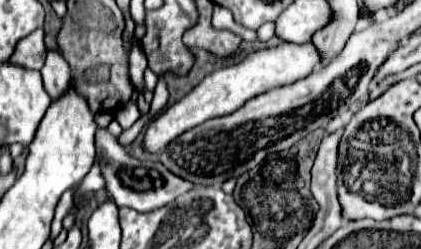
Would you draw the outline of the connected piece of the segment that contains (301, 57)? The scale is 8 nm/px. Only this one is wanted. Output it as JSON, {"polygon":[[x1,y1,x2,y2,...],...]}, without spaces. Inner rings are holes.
{"polygon":[[282,42,276,48,266,48,252,52,248,58,234,66,226,66,208,74,190,94,178,100,174,106,166,108,154,122,150,122,144,138,144,148,148,152,160,152,166,144,170,144,176,136,184,134,188,128,198,126,200,122,216,116,224,116,240,108,246,100,284,84,292,84,304,76,308,76,320,64,320,56,312,42,308,44,290,44]]}

